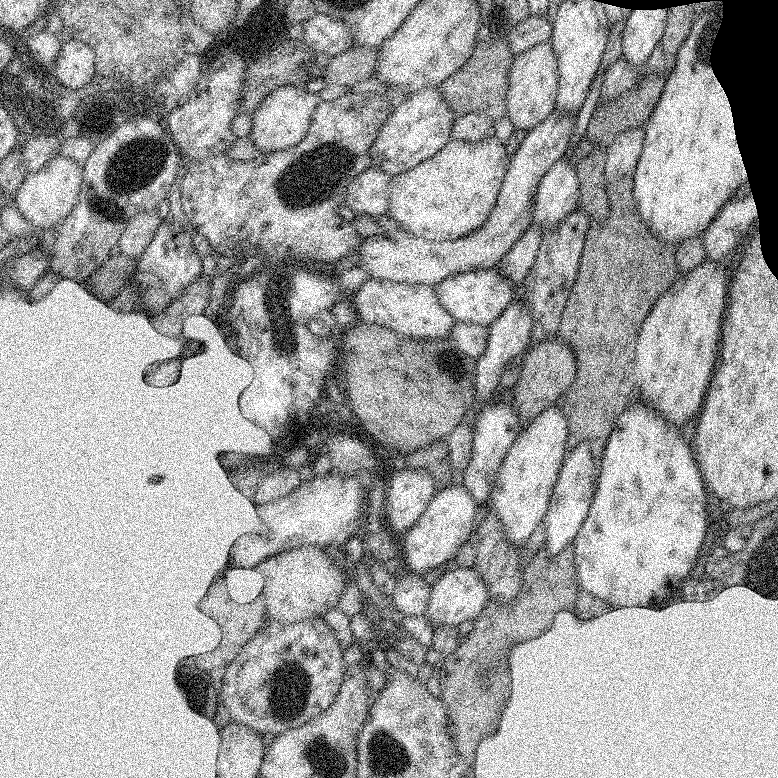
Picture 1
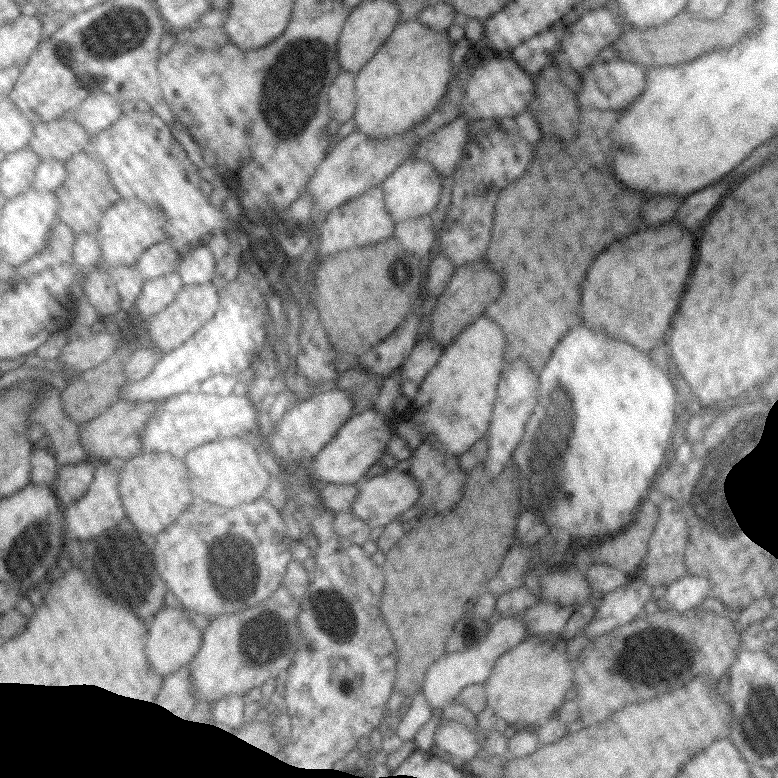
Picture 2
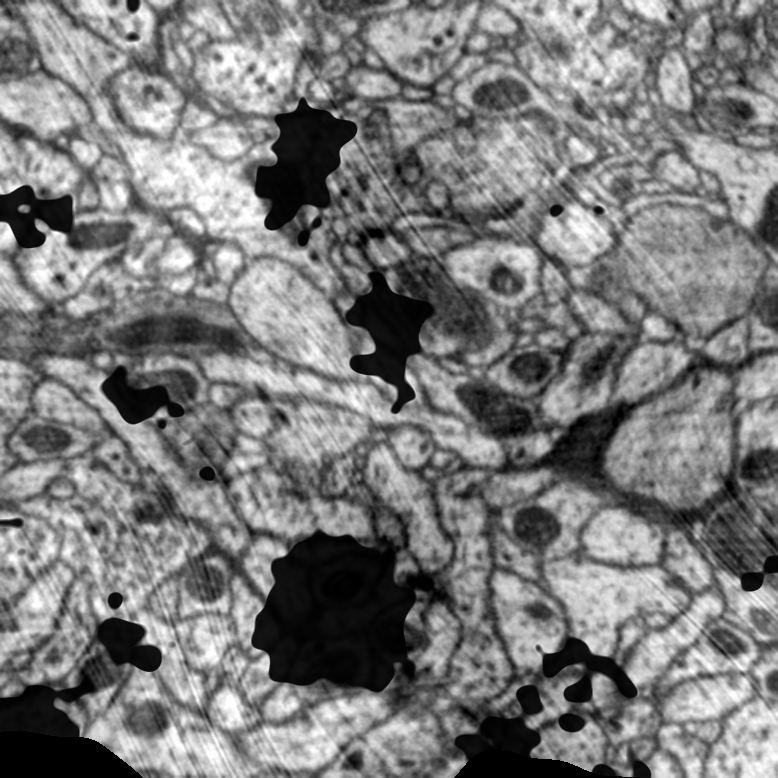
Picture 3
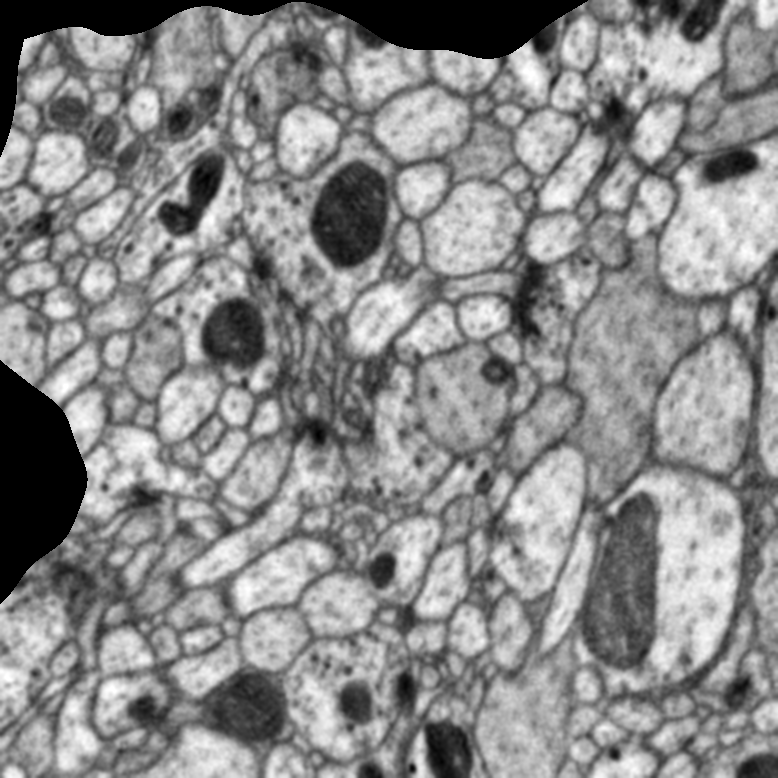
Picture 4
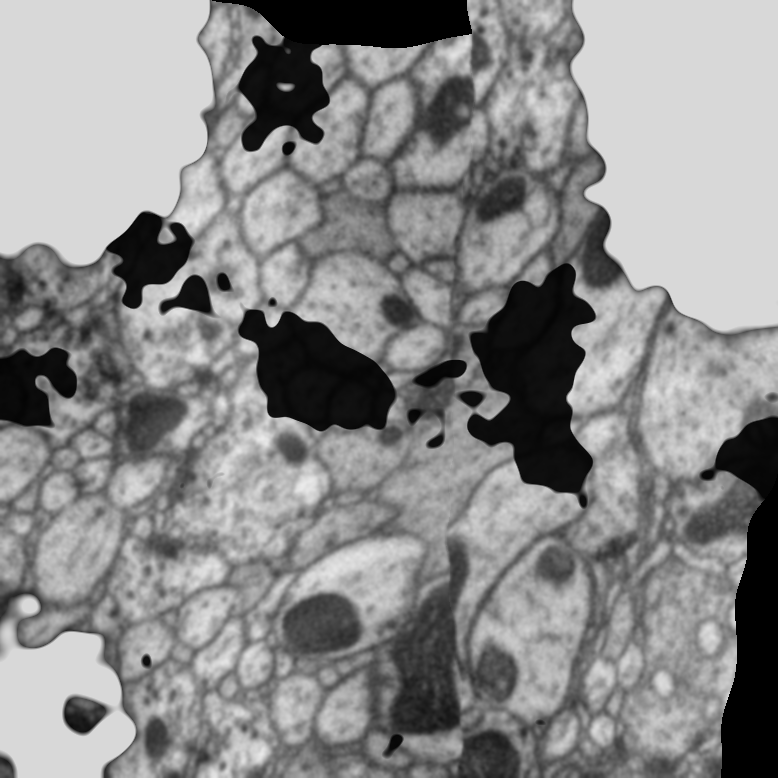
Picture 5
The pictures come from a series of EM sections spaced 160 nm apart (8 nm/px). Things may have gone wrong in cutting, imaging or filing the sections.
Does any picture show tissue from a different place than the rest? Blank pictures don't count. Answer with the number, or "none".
3

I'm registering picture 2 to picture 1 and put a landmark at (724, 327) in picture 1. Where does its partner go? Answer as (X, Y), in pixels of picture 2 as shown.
(706, 252)

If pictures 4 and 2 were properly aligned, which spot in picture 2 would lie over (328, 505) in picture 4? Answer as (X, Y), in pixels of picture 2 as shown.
(224, 373)

